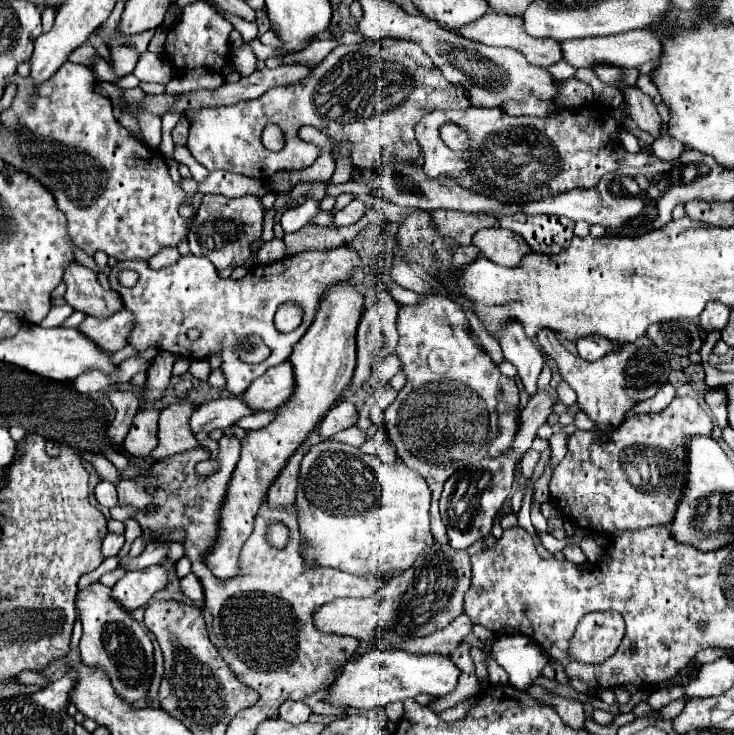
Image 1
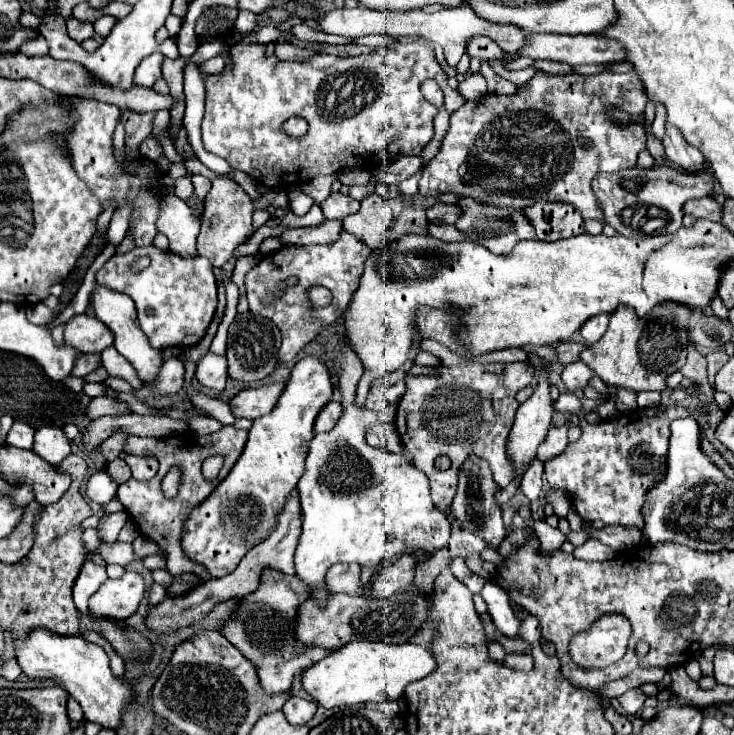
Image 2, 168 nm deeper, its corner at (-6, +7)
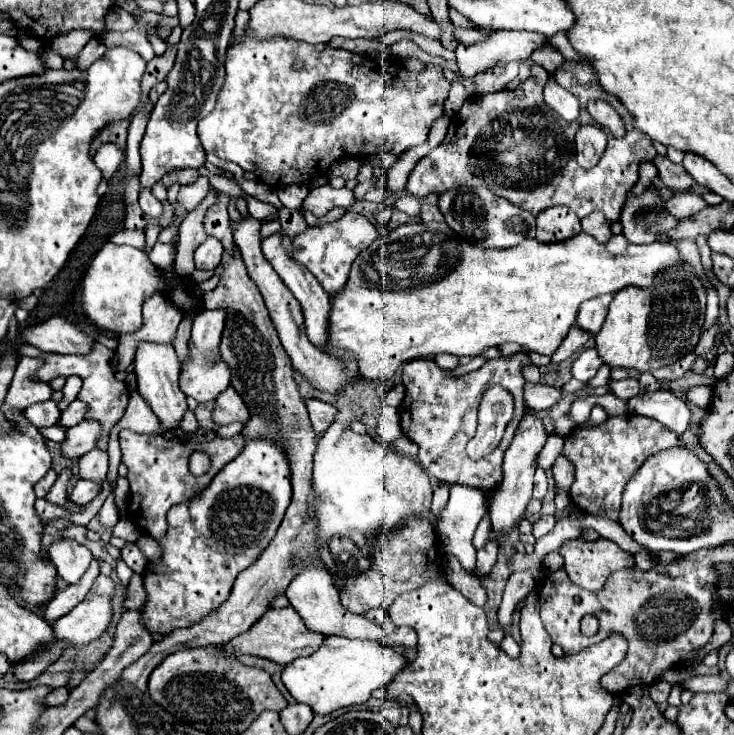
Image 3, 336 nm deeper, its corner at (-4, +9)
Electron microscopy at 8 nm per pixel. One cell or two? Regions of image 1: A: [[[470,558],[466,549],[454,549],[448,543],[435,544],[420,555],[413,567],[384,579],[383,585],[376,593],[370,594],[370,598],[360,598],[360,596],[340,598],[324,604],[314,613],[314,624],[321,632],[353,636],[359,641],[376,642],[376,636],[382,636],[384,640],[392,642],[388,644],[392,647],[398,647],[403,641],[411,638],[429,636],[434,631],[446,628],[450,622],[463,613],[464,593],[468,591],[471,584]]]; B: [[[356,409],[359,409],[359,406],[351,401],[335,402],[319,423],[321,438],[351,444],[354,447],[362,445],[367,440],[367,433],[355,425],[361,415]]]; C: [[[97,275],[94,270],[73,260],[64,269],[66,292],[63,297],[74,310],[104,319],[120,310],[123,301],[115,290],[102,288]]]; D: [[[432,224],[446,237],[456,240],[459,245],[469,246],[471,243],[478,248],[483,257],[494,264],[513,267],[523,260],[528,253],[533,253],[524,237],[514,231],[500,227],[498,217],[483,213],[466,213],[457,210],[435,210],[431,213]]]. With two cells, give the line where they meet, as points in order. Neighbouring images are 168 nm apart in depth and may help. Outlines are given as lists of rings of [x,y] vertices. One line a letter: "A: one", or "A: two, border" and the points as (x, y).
A: one
B: two, border (355, 425), (340, 430), (327, 438)
C: one
D: two, border (499, 227), (479, 229), (471, 237), (471, 242)

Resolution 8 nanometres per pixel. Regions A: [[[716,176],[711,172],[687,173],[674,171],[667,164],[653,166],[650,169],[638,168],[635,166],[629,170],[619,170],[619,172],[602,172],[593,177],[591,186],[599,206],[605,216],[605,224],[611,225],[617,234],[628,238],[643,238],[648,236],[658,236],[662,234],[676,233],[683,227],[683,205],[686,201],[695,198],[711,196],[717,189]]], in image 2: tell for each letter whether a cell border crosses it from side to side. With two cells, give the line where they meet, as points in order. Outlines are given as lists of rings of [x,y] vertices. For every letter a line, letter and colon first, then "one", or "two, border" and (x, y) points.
A: one

